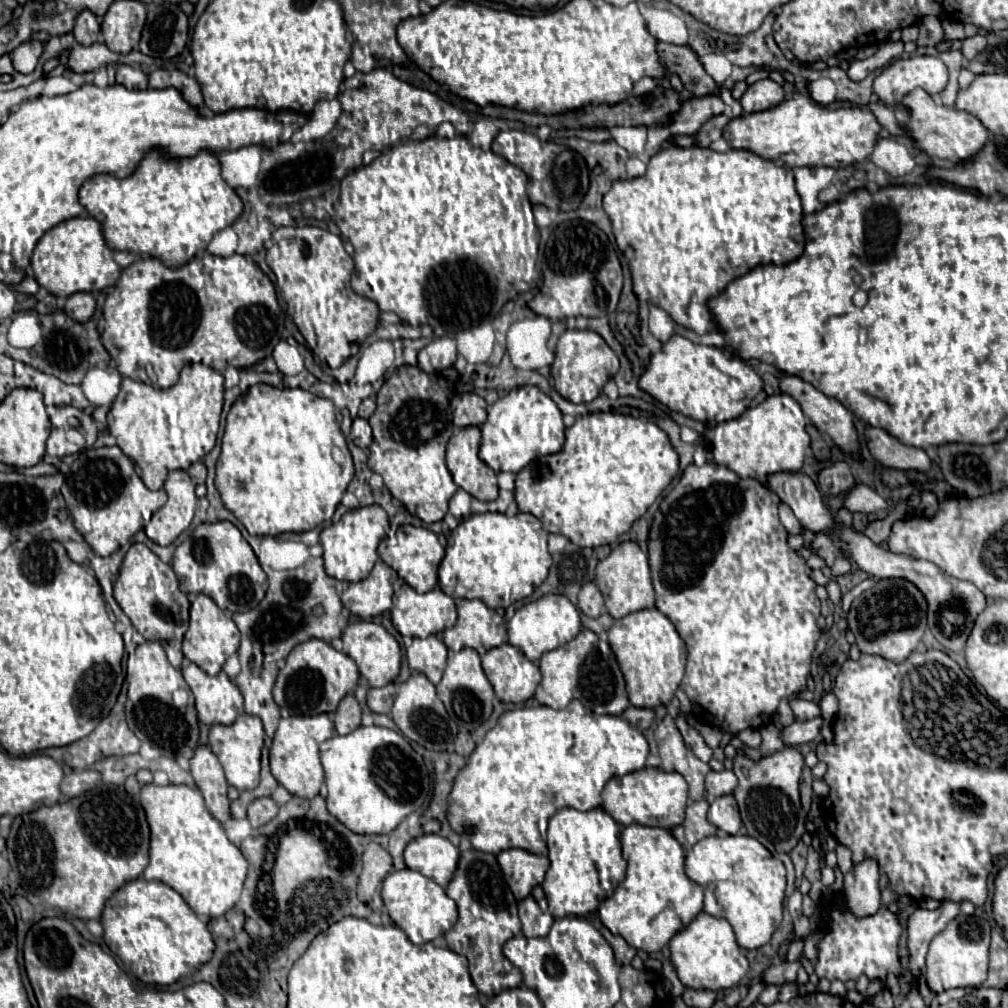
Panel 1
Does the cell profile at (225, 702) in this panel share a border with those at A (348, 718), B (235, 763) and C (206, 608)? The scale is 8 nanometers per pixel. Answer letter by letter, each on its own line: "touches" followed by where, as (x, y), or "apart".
A: apart
B: touches (228, 724)
C: touches (203, 669)

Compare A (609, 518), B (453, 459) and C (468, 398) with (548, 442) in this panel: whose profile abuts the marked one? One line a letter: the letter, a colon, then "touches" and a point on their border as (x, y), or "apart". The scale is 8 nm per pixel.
A: touches (546, 455)
B: touches (479, 449)
C: touches (486, 416)

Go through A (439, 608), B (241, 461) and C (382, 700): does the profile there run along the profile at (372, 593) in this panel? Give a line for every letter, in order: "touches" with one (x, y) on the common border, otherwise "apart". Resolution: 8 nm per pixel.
A: touches (391, 599)
B: apart
C: apart

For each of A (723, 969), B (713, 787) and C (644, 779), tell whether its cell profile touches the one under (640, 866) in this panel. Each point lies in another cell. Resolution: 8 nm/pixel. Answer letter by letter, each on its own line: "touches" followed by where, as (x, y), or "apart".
A: touches (682, 928)
B: apart
C: touches (647, 824)

